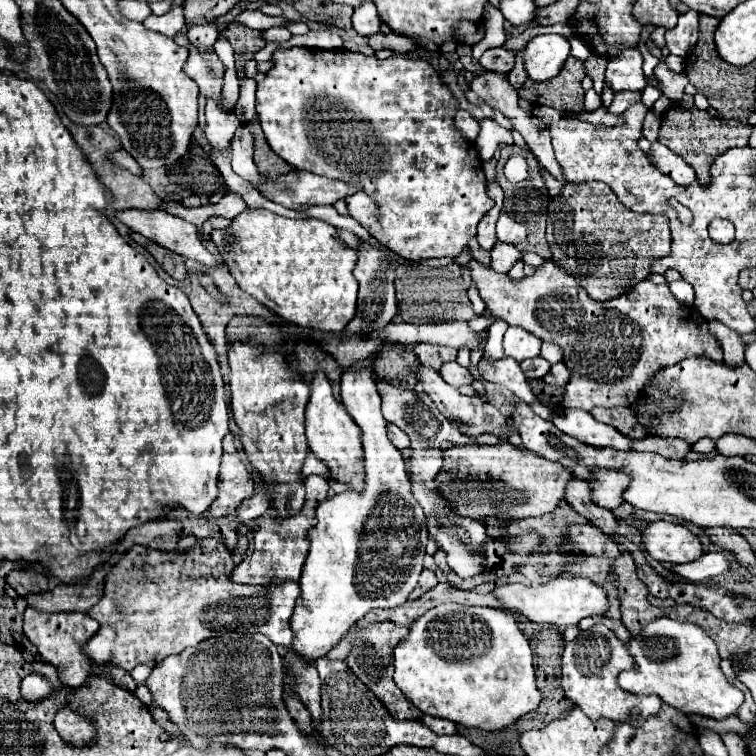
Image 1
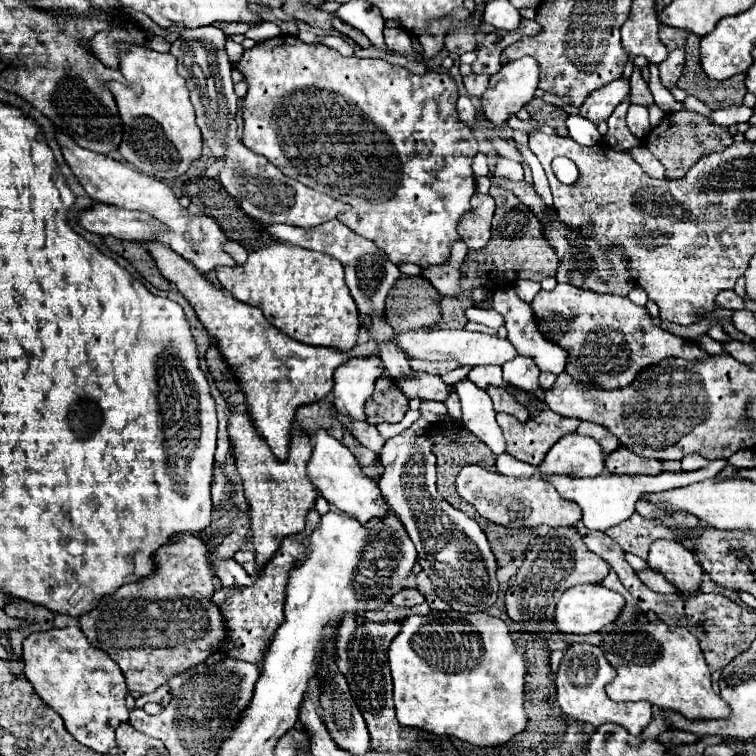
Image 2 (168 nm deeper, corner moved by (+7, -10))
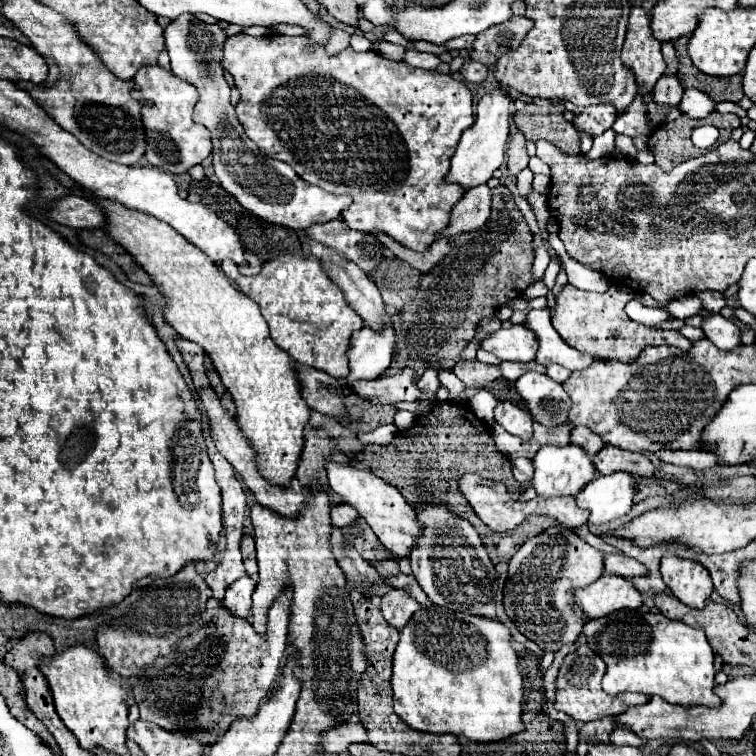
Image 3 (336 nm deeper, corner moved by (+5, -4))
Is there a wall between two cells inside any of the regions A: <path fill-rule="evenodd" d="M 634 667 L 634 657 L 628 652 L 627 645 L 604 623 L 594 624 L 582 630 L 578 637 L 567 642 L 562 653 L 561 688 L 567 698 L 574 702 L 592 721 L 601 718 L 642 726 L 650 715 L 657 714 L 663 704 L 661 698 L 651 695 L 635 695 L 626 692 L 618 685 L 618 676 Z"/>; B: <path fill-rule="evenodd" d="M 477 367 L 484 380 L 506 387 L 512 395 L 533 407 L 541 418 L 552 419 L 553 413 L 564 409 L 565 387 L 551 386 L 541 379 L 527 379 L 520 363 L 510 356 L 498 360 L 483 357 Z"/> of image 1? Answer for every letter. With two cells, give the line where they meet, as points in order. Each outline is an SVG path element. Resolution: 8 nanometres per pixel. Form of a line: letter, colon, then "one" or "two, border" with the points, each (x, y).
A: one
B: two, border (529, 379), (529, 388), (534, 397), (552, 413)

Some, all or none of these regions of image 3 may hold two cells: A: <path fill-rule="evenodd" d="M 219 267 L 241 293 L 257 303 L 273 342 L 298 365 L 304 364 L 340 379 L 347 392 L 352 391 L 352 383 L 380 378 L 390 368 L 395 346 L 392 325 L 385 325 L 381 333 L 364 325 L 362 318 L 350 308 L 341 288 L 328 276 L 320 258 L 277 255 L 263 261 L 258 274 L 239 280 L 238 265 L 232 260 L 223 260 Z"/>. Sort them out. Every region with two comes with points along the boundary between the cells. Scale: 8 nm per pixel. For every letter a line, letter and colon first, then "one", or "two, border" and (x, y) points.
A: two, border (363, 324), (349, 338), (349, 345), (346, 350), (348, 373), (341, 380)

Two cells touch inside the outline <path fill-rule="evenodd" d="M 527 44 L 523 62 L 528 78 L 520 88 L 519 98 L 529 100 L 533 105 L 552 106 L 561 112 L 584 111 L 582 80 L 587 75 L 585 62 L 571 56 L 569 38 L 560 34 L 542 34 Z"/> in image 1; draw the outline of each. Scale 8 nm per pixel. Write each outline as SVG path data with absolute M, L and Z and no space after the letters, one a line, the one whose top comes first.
M542 34L525 46L524 64L529 78L542 82L561 74L571 56L569 38L560 34Z
M570 56L561 74L550 80L537 82L528 77L520 88L519 98L529 100L533 105L552 106L561 112L580 113L584 111L582 80L586 75L584 60Z

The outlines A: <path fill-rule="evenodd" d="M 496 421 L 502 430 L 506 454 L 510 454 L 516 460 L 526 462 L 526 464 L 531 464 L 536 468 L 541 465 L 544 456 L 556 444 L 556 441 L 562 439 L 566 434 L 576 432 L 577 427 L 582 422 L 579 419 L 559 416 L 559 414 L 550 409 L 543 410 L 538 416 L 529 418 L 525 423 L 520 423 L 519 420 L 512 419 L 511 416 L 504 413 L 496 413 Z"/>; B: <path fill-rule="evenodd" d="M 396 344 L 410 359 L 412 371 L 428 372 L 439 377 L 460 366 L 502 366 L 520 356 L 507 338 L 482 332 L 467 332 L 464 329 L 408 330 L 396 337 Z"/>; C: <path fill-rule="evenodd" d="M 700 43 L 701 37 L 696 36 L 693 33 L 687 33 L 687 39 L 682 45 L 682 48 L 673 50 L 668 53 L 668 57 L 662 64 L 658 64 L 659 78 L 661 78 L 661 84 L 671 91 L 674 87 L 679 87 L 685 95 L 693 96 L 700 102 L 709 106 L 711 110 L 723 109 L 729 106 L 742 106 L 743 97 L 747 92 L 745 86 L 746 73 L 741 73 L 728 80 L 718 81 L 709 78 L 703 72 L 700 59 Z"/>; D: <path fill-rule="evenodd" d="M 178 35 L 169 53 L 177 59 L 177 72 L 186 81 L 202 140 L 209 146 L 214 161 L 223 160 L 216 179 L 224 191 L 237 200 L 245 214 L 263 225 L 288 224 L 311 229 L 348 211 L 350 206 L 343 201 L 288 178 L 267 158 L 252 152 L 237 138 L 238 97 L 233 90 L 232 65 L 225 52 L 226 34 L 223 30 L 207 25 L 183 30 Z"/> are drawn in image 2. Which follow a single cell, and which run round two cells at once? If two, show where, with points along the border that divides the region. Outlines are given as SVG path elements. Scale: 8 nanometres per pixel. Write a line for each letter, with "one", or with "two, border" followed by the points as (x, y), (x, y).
A: one
B: two, border (410, 359), (455, 359), (462, 365)
C: two, border (682, 48), (684, 51), (683, 66), (675, 84), (676, 86)
D: one

